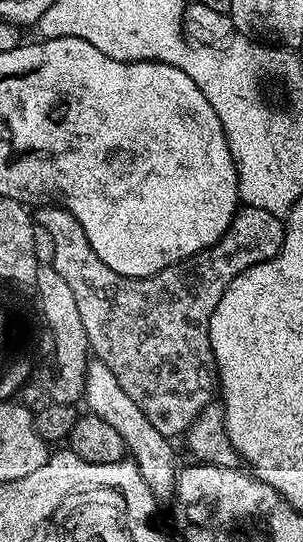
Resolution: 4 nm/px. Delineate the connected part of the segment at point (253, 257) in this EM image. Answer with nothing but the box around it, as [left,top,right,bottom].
[35,203,285,439]

